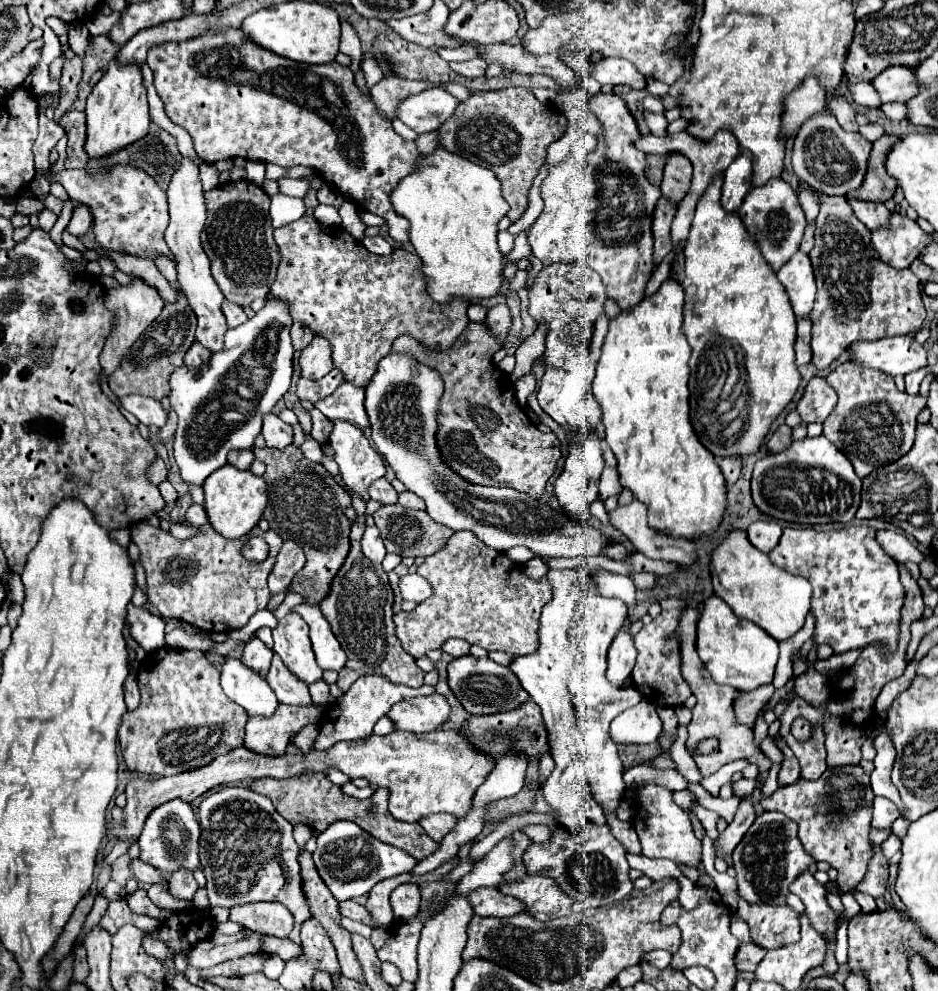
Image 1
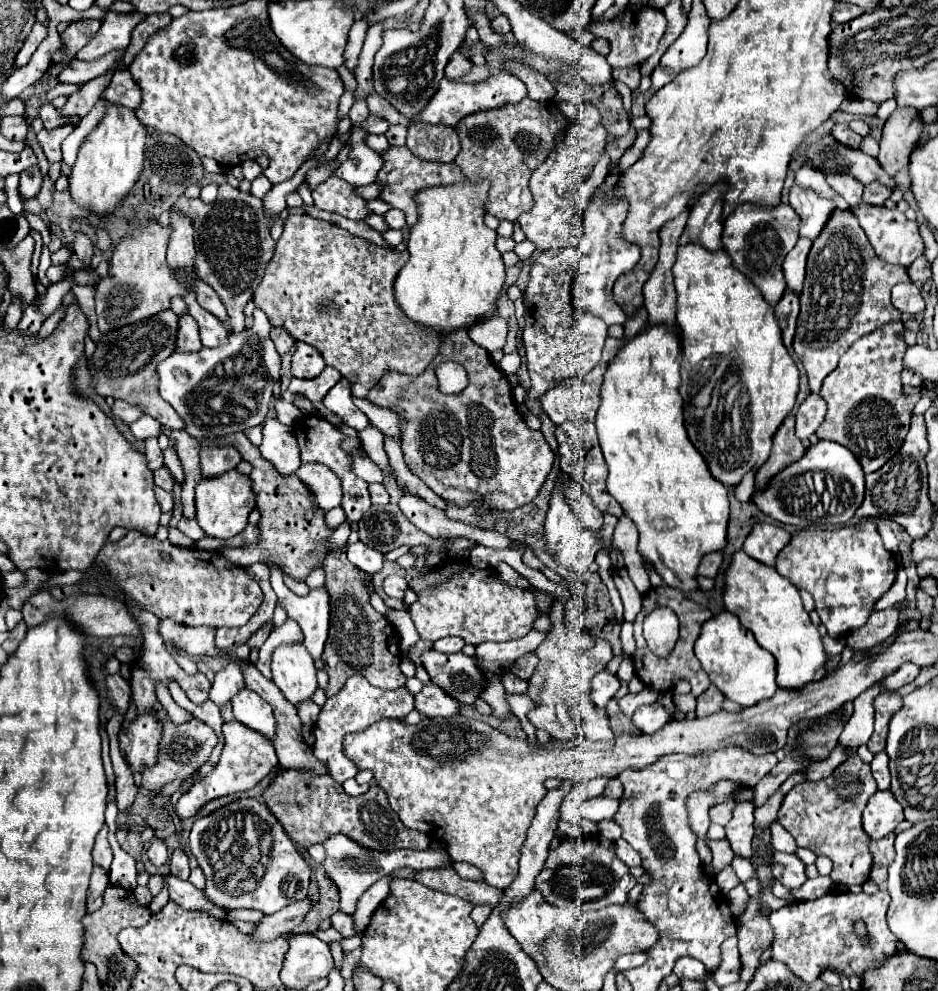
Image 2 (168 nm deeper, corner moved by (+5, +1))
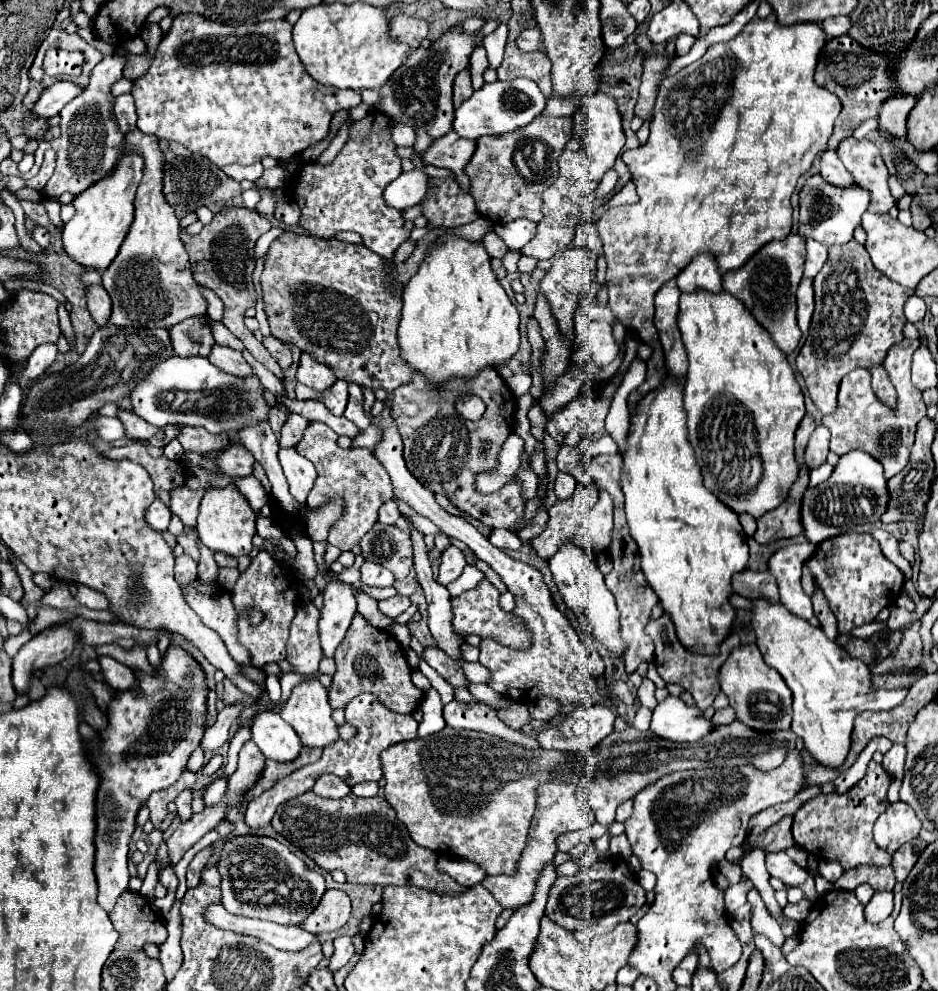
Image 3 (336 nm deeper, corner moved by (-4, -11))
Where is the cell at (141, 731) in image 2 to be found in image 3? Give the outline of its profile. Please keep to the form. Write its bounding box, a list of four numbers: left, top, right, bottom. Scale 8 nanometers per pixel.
[90,647,206,911]

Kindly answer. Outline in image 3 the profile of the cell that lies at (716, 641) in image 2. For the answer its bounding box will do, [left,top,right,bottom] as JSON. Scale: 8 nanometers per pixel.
[718,645,792,729]

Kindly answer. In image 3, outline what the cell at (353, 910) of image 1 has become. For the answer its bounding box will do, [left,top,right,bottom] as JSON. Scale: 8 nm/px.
[328,935,356,971]

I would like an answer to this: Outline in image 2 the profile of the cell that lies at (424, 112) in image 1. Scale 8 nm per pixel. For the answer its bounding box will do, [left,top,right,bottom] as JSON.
[419,73,527,127]

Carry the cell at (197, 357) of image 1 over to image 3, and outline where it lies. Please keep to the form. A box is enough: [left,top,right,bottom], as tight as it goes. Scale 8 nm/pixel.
[170,317,214,357]

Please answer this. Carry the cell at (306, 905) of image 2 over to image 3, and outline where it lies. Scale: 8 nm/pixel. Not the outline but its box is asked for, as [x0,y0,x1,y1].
[298,889,350,933]

